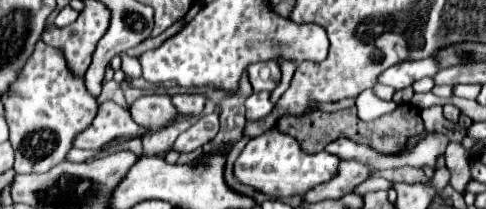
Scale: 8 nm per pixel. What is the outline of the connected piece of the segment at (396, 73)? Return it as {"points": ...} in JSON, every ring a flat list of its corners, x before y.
{"points":[[428,57,422,61,406,61,406,63,398,63,390,69,386,69,380,75,380,83,382,85,390,85,394,89,404,89,410,87,414,81,422,79,422,77,434,77,440,71,438,59,436,57]]}

